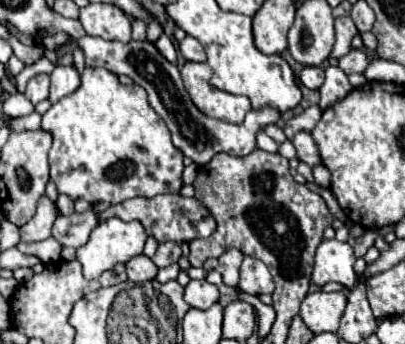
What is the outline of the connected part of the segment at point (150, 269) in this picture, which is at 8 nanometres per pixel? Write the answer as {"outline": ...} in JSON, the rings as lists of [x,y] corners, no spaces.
{"outline":[[[145,255],[133,257],[131,261],[127,261],[125,267],[127,267],[129,281],[133,281],[137,285],[155,279],[155,275],[157,275],[157,265],[149,257],[145,257]]]}

